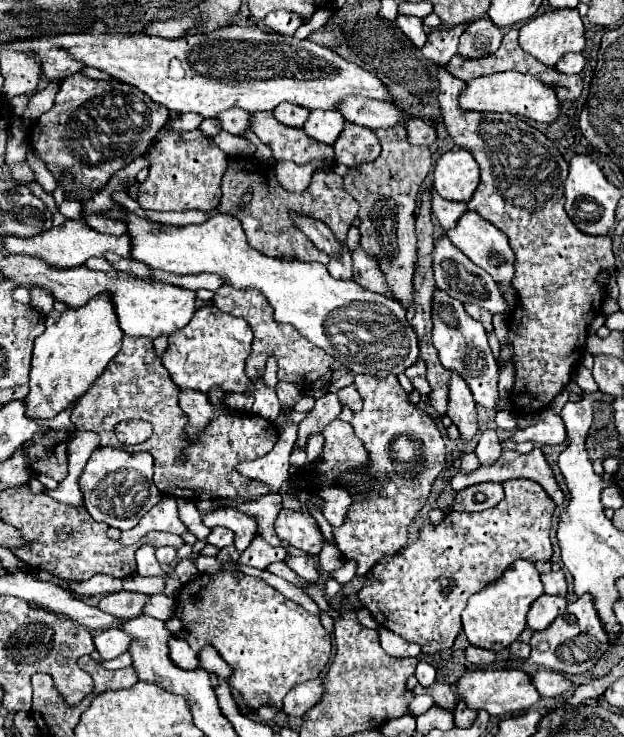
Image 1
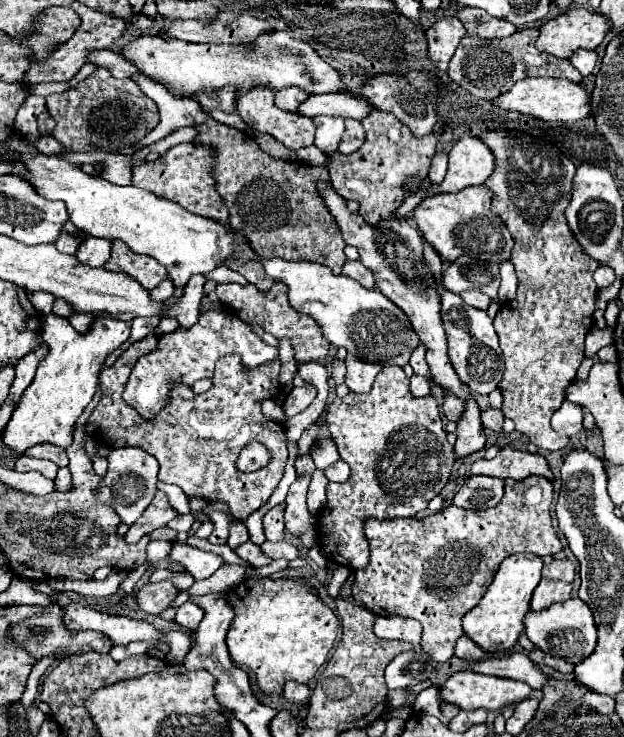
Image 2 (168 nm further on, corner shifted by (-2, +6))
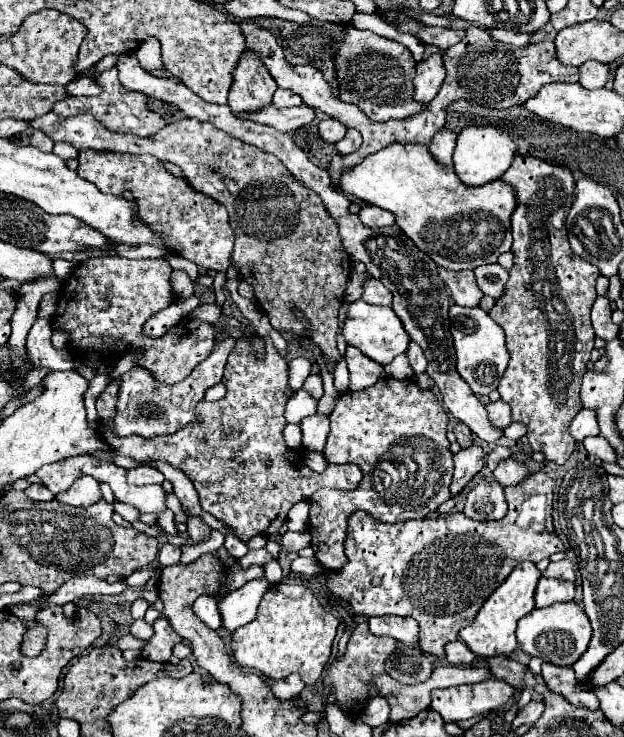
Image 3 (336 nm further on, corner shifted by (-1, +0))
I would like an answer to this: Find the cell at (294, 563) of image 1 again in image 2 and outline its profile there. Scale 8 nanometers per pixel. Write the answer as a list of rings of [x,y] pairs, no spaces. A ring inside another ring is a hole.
[[[266,540],[266,542],[260,546],[260,550],[262,550],[262,554],[270,556],[272,560],[276,560],[276,558],[294,560],[294,558],[300,554],[296,546],[292,546],[292,544],[288,544],[288,542],[284,542],[284,540],[280,540],[280,542],[268,542],[268,540]]]

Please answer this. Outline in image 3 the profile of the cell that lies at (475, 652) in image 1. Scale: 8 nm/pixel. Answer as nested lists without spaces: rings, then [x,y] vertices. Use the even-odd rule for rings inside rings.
[[[463,640],[449,642],[445,648],[445,654],[447,654],[447,662],[457,664],[457,666],[467,666],[475,660],[475,654],[463,644]]]

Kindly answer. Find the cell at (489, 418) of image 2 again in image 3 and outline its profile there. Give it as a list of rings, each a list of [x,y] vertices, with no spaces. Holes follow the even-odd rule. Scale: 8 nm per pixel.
[[[501,400],[489,402],[489,404],[487,404],[487,412],[489,412],[491,424],[495,424],[495,428],[499,428],[499,430],[507,428],[507,426],[513,422],[513,418],[511,418],[511,408],[509,408],[505,402],[501,402]]]

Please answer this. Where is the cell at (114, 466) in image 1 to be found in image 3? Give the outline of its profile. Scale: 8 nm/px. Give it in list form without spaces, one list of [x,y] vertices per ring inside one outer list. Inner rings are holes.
[[[139,466],[139,468],[131,468],[127,470],[127,484],[135,484],[135,486],[145,486],[145,484],[161,484],[165,478],[157,468],[151,466]]]

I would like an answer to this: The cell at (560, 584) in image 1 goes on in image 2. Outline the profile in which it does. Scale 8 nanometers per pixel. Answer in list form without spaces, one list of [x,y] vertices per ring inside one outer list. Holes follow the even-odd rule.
[[[562,558],[562,560],[552,560],[550,564],[544,564],[542,578],[572,582],[572,580],[574,580],[574,564],[572,564],[568,558]]]

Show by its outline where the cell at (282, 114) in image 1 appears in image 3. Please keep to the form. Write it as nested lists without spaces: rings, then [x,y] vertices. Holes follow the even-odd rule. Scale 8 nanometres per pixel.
[[[277,90],[275,92],[275,96],[273,96],[273,104],[277,106],[277,108],[291,108],[291,106],[301,106],[303,104],[303,100],[301,100],[301,96],[299,94],[295,94],[295,92],[291,92],[291,90]]]

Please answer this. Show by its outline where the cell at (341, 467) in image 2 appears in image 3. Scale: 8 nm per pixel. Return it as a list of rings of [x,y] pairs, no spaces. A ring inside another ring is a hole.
[[[241,338],[227,360],[223,378],[227,394],[217,402],[199,402],[195,406],[195,420],[171,436],[155,436],[147,440],[139,436],[115,436],[115,432],[111,432],[119,396],[119,378],[111,380],[97,398],[99,434],[111,448],[115,448],[115,452],[131,456],[133,460],[163,460],[185,472],[199,494],[203,510],[231,526],[243,542],[255,534],[271,536],[279,532],[287,520],[289,508],[295,502],[309,500],[315,490],[353,490],[363,478],[357,464],[327,464],[323,474],[299,472],[299,468],[305,468],[301,454],[291,448],[287,450],[283,440],[283,410],[293,396],[288,384],[287,360],[277,354],[271,340],[265,340],[265,358],[255,360],[251,358],[249,344],[251,338]]]

